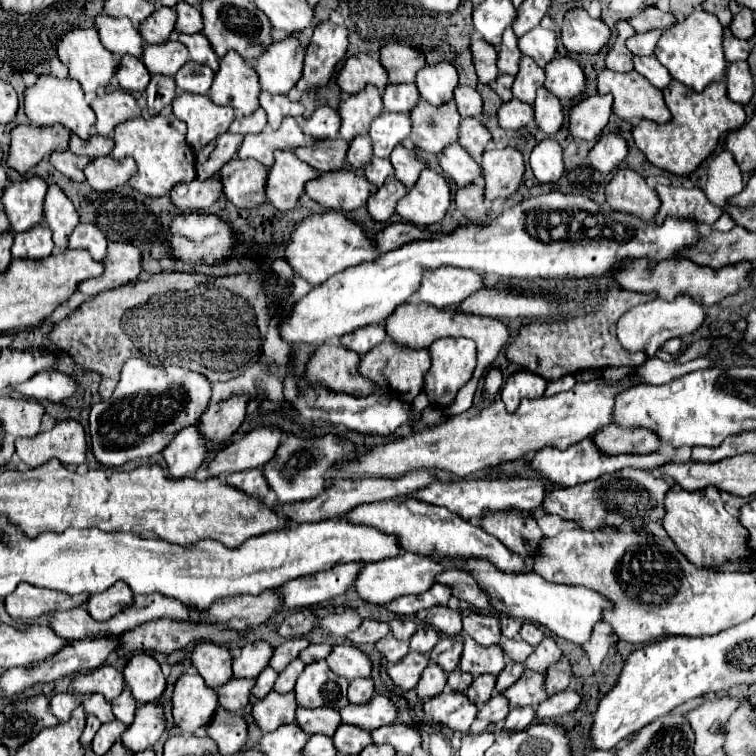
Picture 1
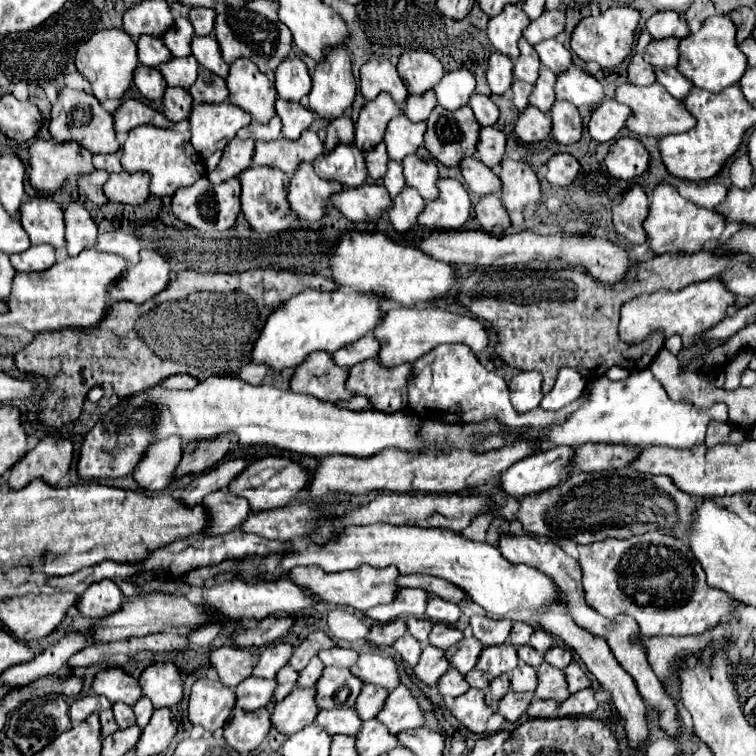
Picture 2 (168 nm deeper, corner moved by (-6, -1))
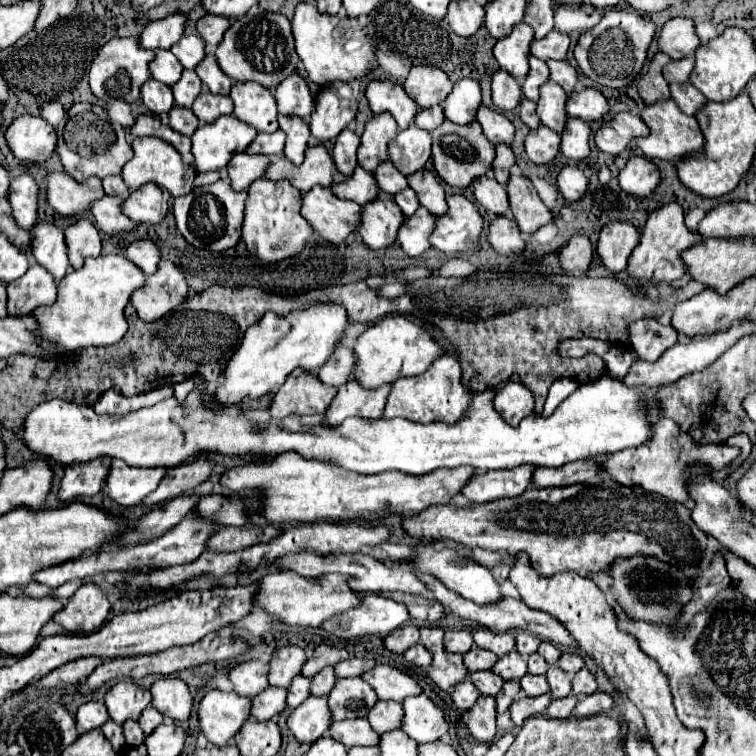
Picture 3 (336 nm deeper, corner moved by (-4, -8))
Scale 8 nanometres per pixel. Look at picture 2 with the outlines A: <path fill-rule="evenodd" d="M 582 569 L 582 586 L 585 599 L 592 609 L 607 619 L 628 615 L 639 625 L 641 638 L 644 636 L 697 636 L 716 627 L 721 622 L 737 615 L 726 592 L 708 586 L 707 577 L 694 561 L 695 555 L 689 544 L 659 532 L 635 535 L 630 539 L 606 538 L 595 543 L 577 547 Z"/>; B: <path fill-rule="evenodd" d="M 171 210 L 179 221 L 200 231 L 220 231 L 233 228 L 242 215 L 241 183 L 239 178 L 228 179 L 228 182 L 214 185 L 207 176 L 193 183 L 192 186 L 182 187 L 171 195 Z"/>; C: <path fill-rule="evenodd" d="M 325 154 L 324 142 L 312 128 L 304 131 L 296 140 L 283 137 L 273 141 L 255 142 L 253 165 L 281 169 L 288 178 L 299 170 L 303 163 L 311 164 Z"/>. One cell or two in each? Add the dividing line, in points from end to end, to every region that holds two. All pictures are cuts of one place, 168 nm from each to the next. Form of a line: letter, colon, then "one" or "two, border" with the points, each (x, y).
A: one
B: one
C: one

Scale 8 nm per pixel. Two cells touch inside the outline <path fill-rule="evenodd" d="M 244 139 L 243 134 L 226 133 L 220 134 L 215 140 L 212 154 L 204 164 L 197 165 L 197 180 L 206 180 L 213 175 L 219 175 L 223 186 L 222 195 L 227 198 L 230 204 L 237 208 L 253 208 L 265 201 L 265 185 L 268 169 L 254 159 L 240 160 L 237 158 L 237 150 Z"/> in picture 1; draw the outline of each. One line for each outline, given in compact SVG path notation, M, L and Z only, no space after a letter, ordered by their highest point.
M226 133L220 134L215 140L215 146L212 150L212 154L204 164L197 165L197 180L206 180L213 175L217 175L222 166L226 165L226 162L232 161L232 158L237 157L237 150L244 139L243 134Z
M232 158L217 175L223 186L222 195L237 208L253 208L265 201L268 169L254 159Z

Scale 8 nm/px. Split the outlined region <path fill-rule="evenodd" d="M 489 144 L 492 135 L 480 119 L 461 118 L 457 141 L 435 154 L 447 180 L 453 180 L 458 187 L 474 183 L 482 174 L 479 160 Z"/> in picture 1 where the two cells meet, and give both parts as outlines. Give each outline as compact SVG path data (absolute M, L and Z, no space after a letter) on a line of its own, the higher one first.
M477 117L461 118L457 142L474 160L479 161L487 145L492 144L492 135Z
M457 141L448 144L435 155L447 180L453 180L458 187L474 183L482 174L479 161L474 160Z

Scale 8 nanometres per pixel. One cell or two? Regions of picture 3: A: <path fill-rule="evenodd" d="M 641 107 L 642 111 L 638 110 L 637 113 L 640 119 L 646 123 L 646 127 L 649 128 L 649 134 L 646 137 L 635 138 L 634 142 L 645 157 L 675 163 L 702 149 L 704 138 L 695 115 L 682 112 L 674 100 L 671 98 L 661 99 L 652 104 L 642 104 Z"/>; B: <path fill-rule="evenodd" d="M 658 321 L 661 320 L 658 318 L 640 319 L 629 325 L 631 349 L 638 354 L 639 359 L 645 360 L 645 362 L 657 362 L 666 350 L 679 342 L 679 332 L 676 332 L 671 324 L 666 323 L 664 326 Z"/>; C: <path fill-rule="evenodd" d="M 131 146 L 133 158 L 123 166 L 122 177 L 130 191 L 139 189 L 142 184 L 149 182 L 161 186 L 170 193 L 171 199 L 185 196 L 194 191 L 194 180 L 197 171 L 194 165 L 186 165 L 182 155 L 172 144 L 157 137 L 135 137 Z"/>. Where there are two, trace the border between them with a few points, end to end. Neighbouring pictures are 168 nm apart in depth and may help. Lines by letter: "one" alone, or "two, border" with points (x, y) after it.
A: one
B: one
C: one

